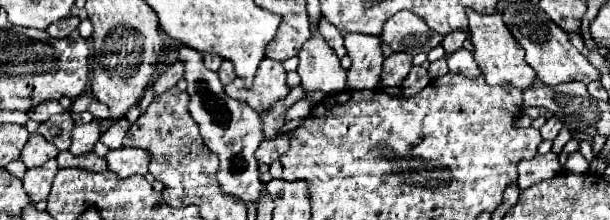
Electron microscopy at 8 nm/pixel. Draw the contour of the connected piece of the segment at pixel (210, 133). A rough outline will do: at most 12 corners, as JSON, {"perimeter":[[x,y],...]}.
{"perimeter":[[179,44],[189,112],[225,194],[261,194],[261,118]]}

